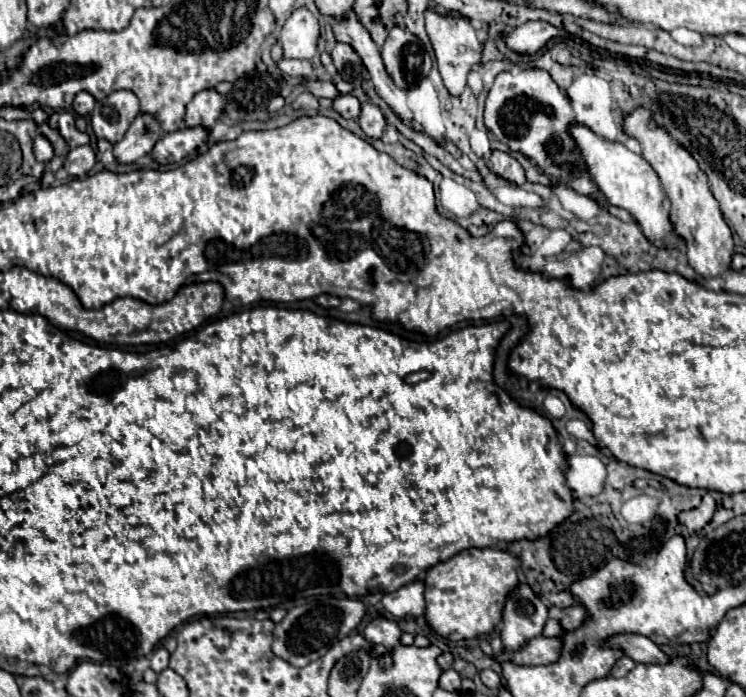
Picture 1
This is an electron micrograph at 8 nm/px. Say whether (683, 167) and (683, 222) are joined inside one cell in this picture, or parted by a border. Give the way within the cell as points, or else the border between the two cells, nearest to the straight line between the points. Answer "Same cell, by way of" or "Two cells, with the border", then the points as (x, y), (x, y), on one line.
Same cell, by way of (681, 181), (689, 210)

